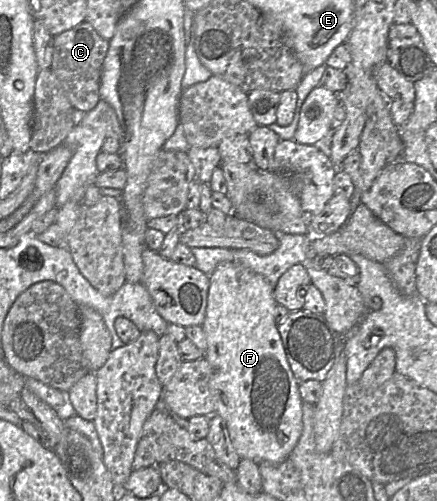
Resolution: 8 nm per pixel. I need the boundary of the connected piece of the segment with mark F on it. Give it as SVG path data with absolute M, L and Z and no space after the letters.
M222 263L209 276L205 317L201 325L207 341L203 356L212 370L208 389L215 414L223 420L240 459L248 459L256 464L278 464L284 461L294 449L302 432L302 400L298 381L287 362L274 319L274 309L278 303L274 299L273 289L262 275L242 265Z

